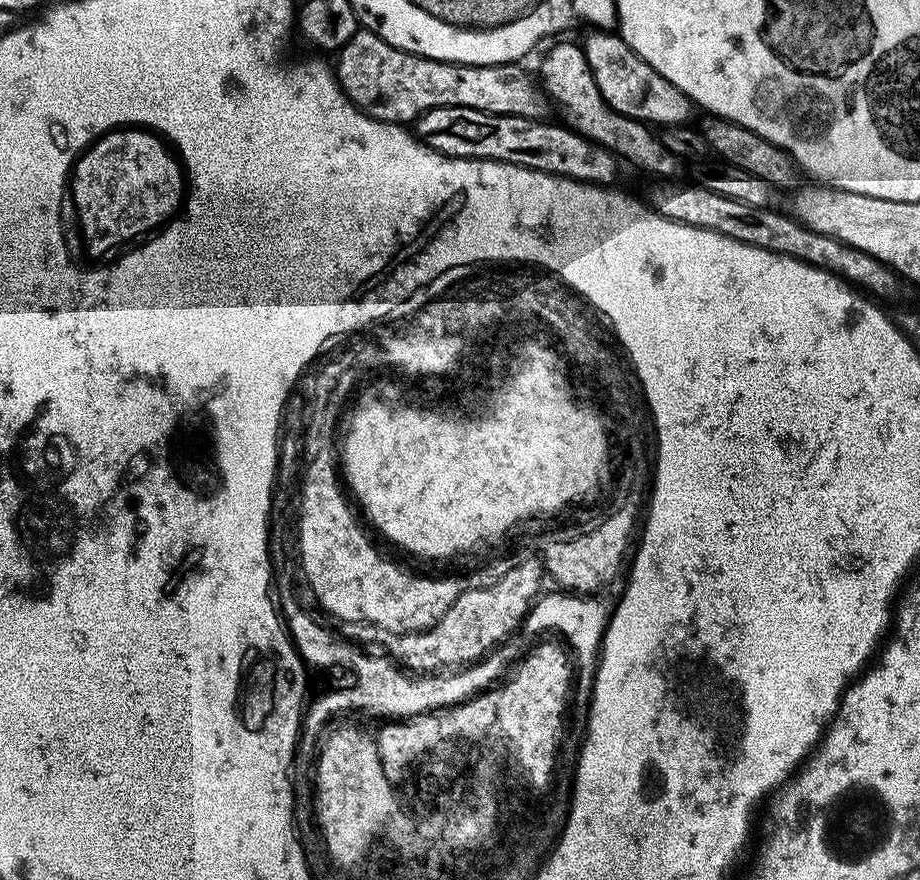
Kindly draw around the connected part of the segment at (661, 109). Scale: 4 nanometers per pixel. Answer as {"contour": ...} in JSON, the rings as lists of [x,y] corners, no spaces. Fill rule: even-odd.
{"contour":[[[592,30],[582,40],[586,62],[598,82],[602,98],[619,116],[639,120],[649,126],[684,126],[694,111],[692,100],[682,90],[662,78],[619,34],[609,34],[604,30]]]}

